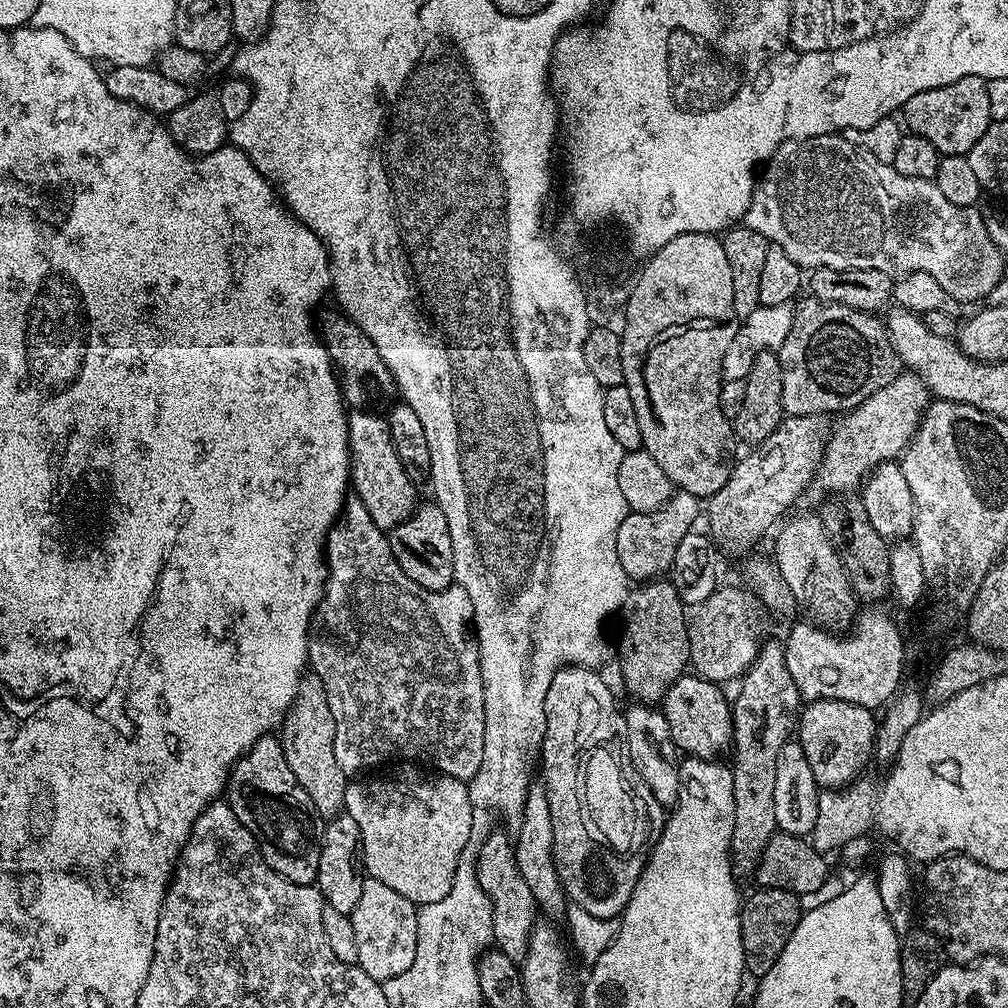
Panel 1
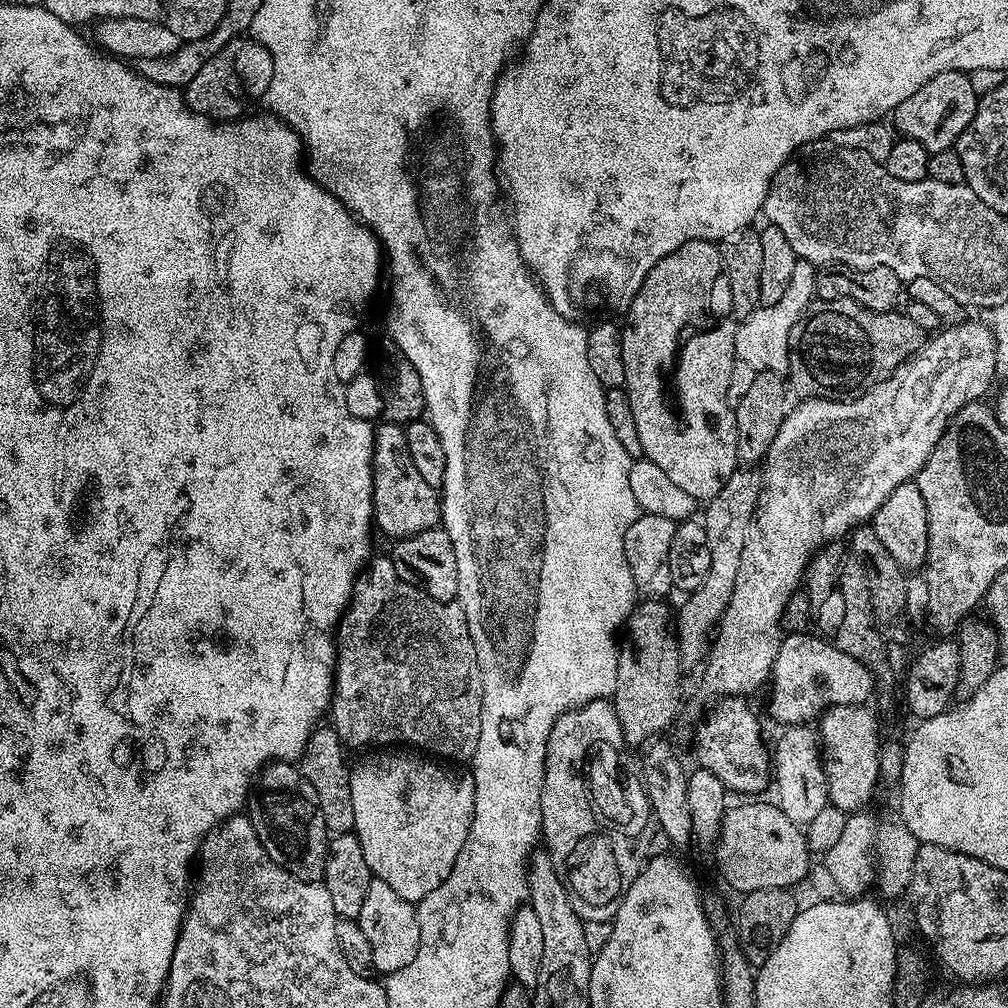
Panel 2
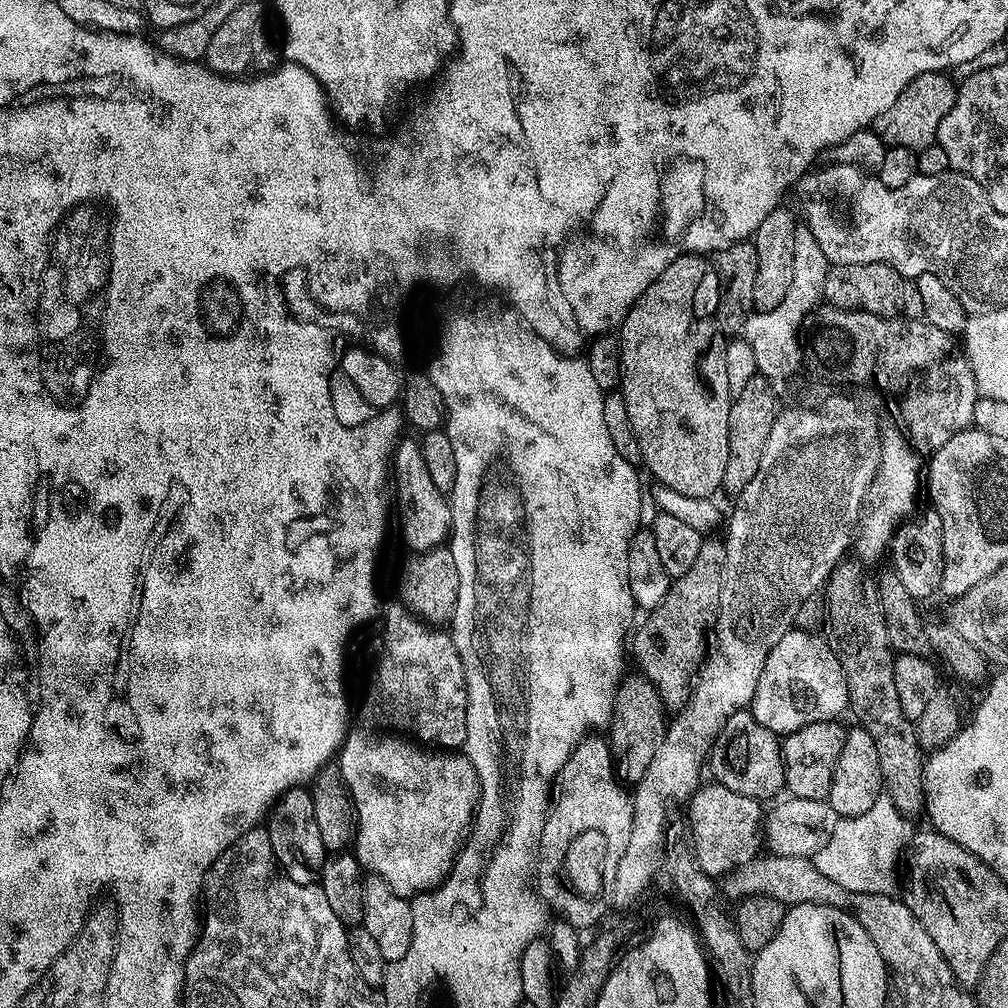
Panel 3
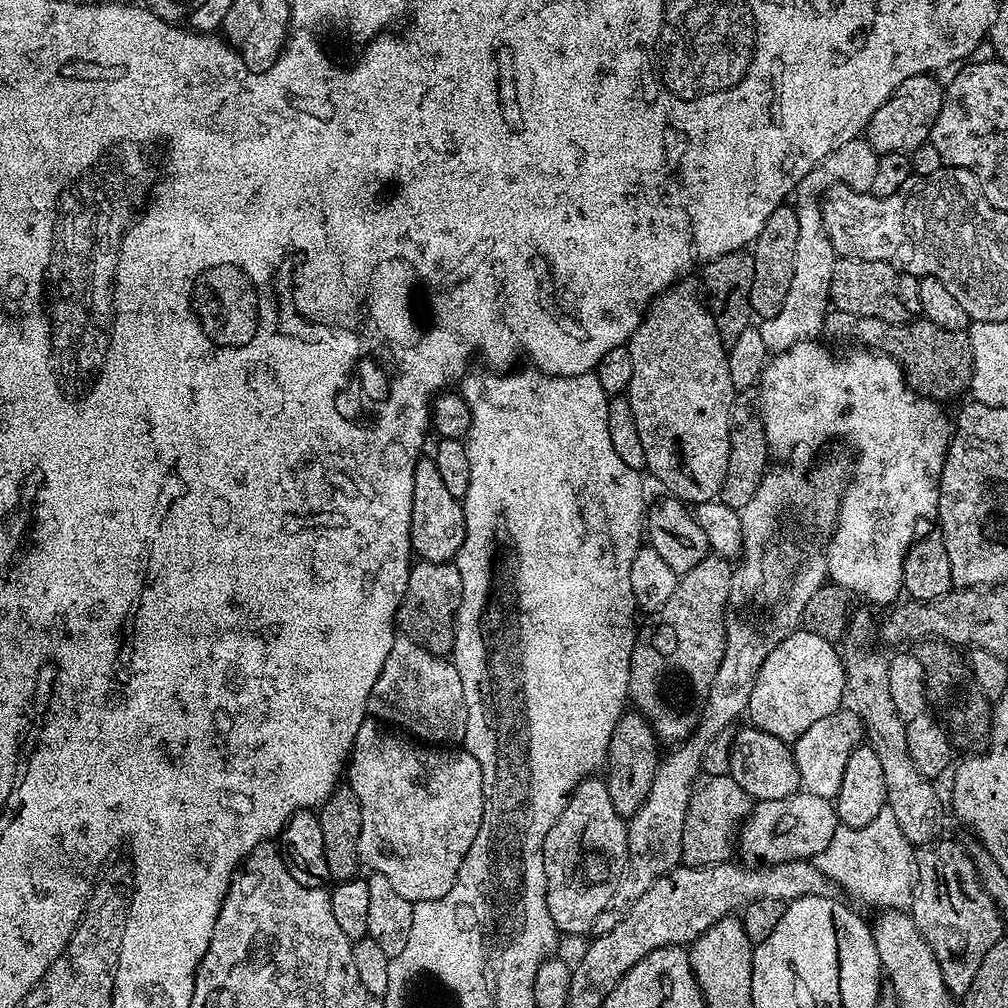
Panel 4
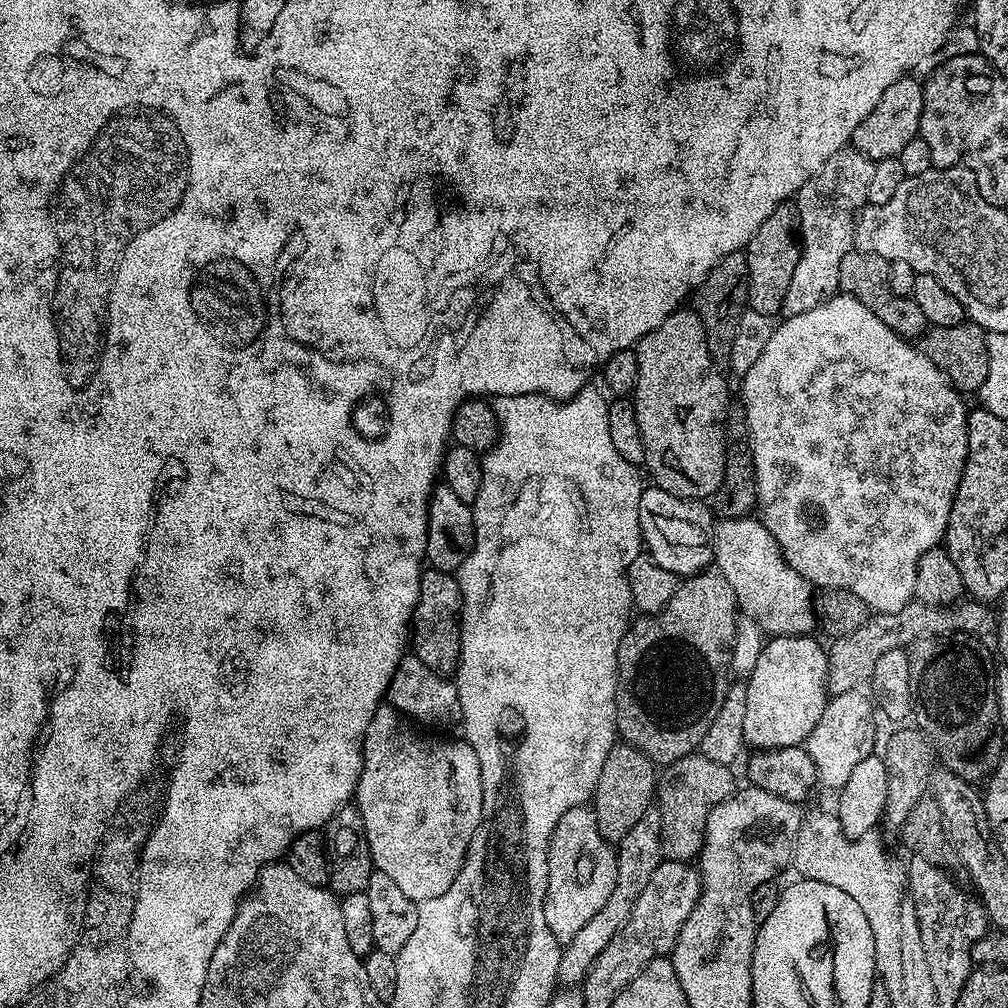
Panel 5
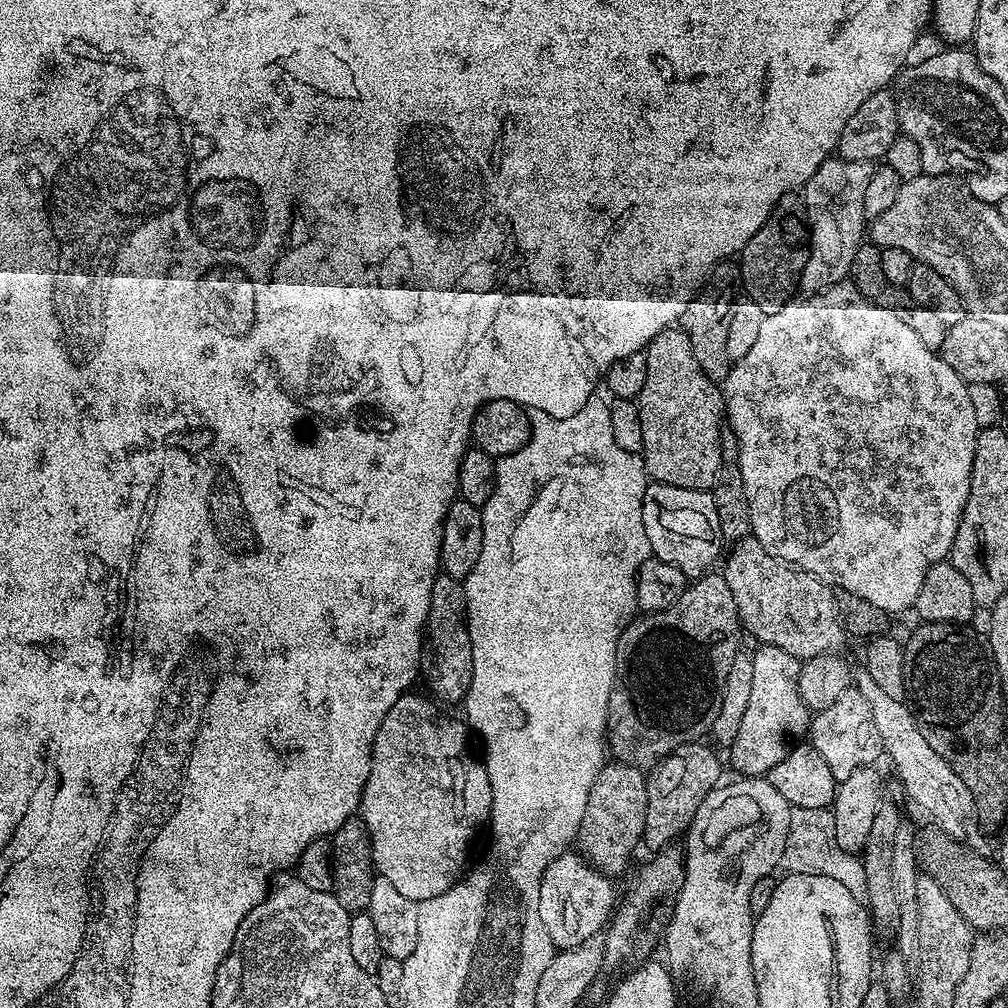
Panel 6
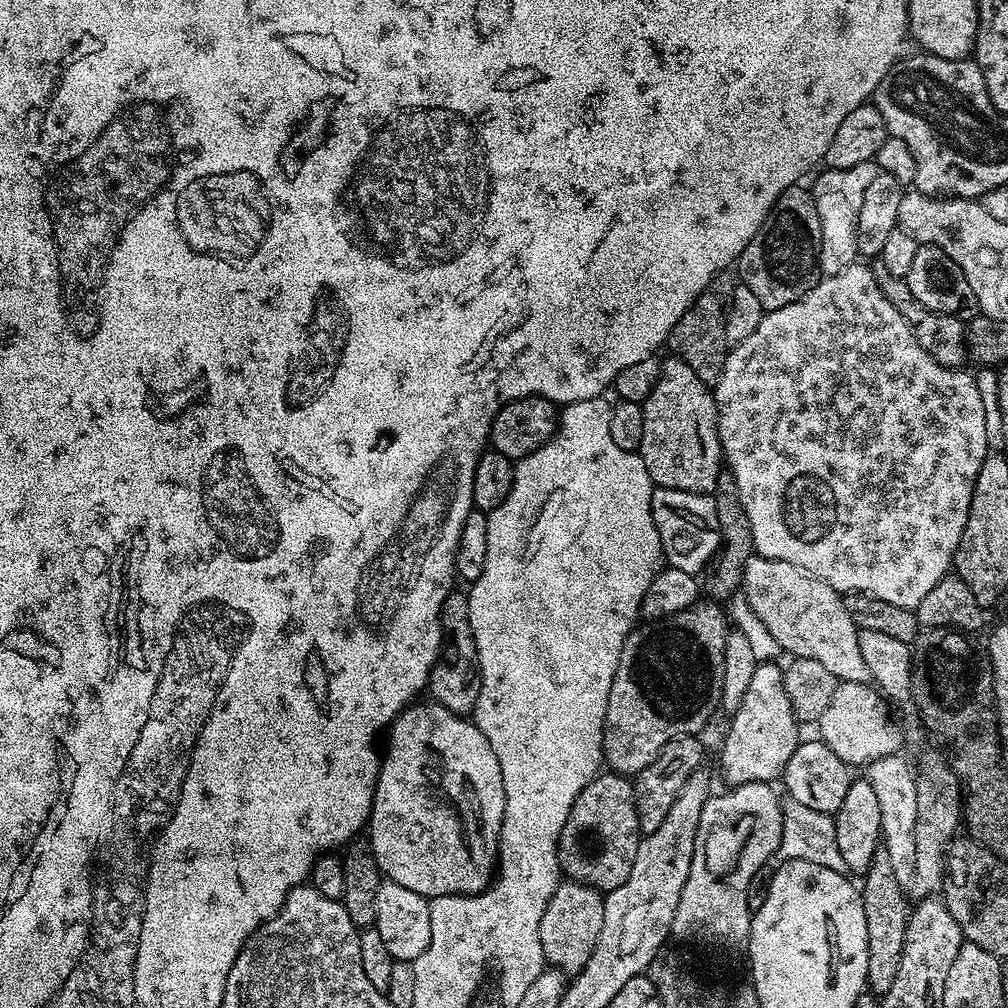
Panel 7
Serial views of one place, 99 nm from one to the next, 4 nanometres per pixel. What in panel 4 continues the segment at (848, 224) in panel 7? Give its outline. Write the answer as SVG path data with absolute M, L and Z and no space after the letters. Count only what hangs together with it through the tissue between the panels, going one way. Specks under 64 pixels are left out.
M857 138L838 146L829 156L823 160L814 175L807 176L803 184L796 187L794 193L794 207L798 214L798 250L794 250L794 278L790 278L790 290L786 290L786 302L782 302L782 310L774 314L774 318L760 320L758 327L762 334L762 342L768 347L769 353L784 352L790 346L794 346L799 340L806 340L817 335L824 327L824 318L830 311L830 274L834 270L834 262L837 254L828 237L828 231L824 225L824 219L820 213L820 201L822 194L836 184L850 186L854 192L866 192L871 189L874 182L874 173L878 166L878 154L868 145L867 139Z

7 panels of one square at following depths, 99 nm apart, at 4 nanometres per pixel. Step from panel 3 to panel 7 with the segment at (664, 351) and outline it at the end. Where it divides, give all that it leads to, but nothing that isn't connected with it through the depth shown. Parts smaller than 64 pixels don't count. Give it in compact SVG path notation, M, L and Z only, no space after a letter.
M666 359L660 365L660 377L642 405L642 442L638 455L656 488L687 492L715 493L722 471L720 439L716 433L716 398L686 362Z

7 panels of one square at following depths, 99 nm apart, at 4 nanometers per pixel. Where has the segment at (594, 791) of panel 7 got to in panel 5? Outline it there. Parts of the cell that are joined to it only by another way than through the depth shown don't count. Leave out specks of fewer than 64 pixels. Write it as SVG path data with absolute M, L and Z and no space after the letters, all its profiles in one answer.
M629 744L612 745L606 762L602 762L602 774L598 774L598 786L594 793L594 811L600 832L609 842L619 842L653 807L658 787L658 768L652 759Z

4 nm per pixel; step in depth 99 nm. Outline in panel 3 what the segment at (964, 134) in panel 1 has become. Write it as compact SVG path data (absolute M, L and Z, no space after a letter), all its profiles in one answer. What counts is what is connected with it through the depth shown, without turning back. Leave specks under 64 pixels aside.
M927 72L914 78L914 82L910 82L906 90L902 90L902 94L898 94L894 106L890 106L886 114L879 116L874 125L874 131L879 134L885 145L919 150L936 143L942 118L950 114L956 102L957 85L952 84L948 76L951 75L944 72Z

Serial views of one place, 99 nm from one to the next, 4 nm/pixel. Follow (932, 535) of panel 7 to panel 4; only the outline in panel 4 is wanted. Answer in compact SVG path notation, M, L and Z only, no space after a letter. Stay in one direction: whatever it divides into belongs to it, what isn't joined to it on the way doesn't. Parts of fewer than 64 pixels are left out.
M816 338L799 340L784 352L775 353L765 364L758 395L766 442L769 449L780 456L791 448L816 448L831 440L845 440L856 451L856 469L850 472L850 483L840 499L836 527L826 544L827 579L849 594L857 592L865 596L869 605L892 606L904 592L904 559L913 540L917 539L916 527L939 513L940 475L954 424L937 401L917 393L892 356L863 346L831 352L818 341Z

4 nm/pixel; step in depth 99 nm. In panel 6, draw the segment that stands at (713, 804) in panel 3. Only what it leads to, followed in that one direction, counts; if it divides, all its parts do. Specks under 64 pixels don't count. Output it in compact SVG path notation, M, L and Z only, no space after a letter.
M704 742L683 744L652 765L647 777L646 826L642 844L645 849L663 850L675 845L687 833L698 806L702 806L712 789L721 783L720 760Z

